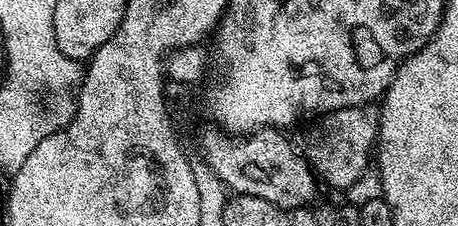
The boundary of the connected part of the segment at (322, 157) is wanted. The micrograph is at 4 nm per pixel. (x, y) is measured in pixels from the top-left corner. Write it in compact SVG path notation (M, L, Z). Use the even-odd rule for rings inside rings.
M376 105L352 106L339 108L335 112L324 115L313 126L313 135L309 143L303 147L306 162L313 167L313 173L322 183L334 186L337 190L345 190L353 186L361 178L365 169L370 169L371 155L377 145L377 119L379 110Z

